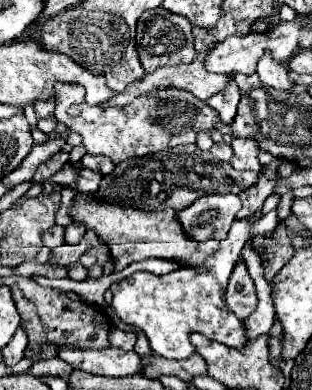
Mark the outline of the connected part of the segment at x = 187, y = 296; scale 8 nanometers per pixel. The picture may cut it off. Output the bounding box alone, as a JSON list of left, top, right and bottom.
[111,212,261,360]

